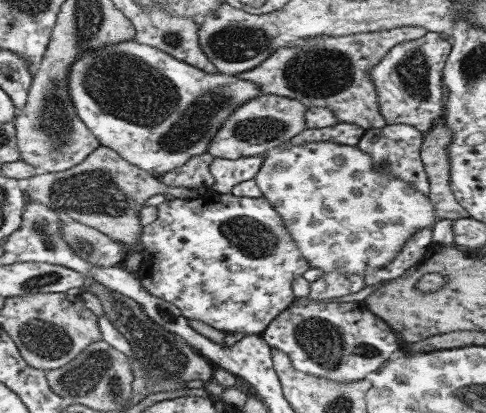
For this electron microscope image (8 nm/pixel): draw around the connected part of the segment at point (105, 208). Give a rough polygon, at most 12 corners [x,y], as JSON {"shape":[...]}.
{"shape":[[100,145],[59,173],[20,180],[27,199],[140,248],[153,196],[193,199]]}

